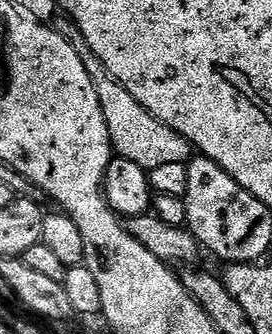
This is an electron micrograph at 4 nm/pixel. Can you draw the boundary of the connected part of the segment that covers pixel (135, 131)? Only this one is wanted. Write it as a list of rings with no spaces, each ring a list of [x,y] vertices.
[[[72,23],[66,25],[63,32],[77,48],[78,55],[84,59],[87,71],[97,88],[99,103],[103,107],[103,119],[107,123],[107,131],[111,135],[114,154],[123,159],[131,159],[131,163],[139,163],[139,167],[143,167],[146,171],[155,167],[164,167],[167,163],[188,162],[194,156],[195,150],[187,138],[179,135],[179,131],[167,127],[167,123],[155,119],[155,115],[151,115],[151,111],[144,109],[135,99],[135,95],[131,95],[131,91],[127,91],[127,87],[120,85],[105,70],[103,63],[99,63],[99,59],[91,51],[91,47],[87,47],[87,43],[76,25]]]

